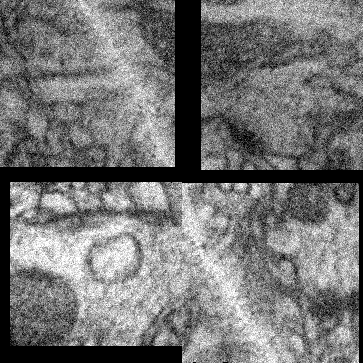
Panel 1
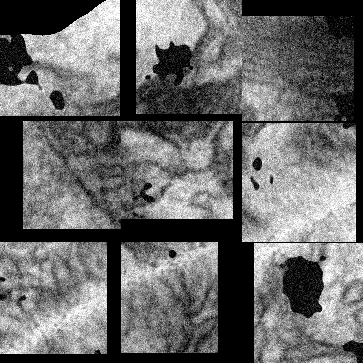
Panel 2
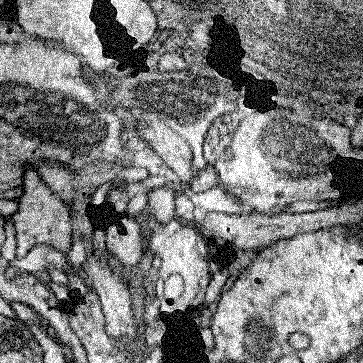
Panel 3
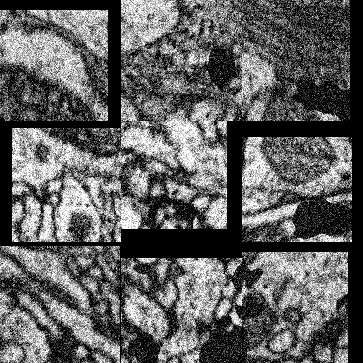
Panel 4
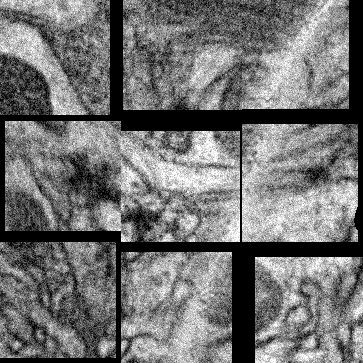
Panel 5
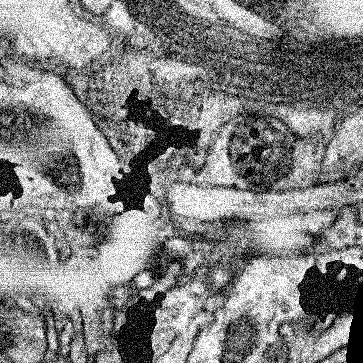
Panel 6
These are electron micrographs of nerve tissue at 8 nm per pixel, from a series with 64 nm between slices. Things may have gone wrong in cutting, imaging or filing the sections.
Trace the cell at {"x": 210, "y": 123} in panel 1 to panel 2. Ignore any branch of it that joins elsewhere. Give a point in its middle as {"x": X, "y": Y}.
{"x": 226, "y": 209}

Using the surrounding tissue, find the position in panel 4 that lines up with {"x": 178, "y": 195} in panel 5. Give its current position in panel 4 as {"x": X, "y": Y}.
{"x": 214, "y": 190}

